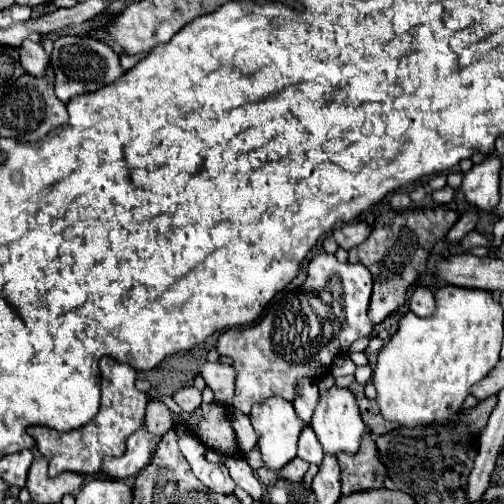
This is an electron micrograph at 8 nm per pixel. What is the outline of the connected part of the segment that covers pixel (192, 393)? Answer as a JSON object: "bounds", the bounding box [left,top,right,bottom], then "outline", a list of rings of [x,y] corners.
{"bounds":[172,386,202,412],"outline":[[[188,386],[188,388],[178,390],[172,398],[174,398],[174,402],[176,402],[184,412],[194,412],[194,410],[202,404],[202,394],[200,394],[200,390],[196,390],[194,386]]]}

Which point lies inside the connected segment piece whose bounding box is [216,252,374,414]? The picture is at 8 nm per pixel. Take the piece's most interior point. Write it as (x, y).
(299, 336)

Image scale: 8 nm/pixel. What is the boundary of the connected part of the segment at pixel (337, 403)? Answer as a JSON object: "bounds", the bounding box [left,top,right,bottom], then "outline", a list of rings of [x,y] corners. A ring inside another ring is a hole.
{"bounds":[312,386,364,454],"outline":[[[332,386],[324,394],[320,394],[316,412],[312,416],[312,430],[316,432],[326,454],[338,454],[338,452],[354,454],[360,448],[360,438],[364,432],[364,422],[360,418],[356,396],[348,388],[340,386]]]}

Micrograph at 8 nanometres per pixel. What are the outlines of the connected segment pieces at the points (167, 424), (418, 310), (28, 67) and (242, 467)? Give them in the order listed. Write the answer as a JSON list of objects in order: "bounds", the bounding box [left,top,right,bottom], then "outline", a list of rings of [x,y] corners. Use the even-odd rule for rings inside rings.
[{"bounds":[144,398,174,440],"outline":[[[150,398],[148,408],[146,408],[146,416],[144,416],[144,426],[148,428],[148,434],[154,436],[156,440],[162,438],[174,424],[170,418],[170,410],[156,398]]]},{"bounds":[408,286,436,318],"outline":[[[416,286],[416,290],[412,292],[412,296],[410,296],[410,300],[408,300],[408,308],[410,308],[416,316],[422,316],[422,318],[430,316],[430,314],[434,312],[434,308],[436,308],[434,294],[432,294],[428,288],[424,288],[424,286]]]},{"bounds":[18,40,48,76],"outline":[[[24,40],[24,44],[20,44],[18,52],[20,52],[20,62],[28,74],[44,76],[44,70],[48,66],[48,56],[46,56],[44,48],[40,46],[40,42]]]},{"bounds":[224,456,262,502],"outline":[[[228,456],[224,460],[224,466],[230,470],[230,476],[232,480],[244,488],[256,502],[262,500],[262,484],[258,482],[258,478],[254,476],[252,468],[248,466],[246,458],[244,456]]]}]

